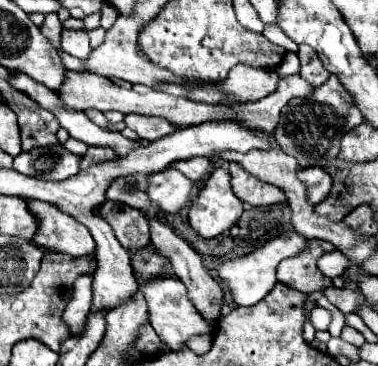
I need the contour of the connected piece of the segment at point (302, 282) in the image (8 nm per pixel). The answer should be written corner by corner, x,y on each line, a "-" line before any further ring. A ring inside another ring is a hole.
313,239
313,241
309,241
309,247
303,253
297,253
295,257
283,259
277,268
278,282
287,283
307,295
309,301
303,303
303,315
305,315
303,337
308,343
311,343
315,338
316,330
311,325
311,321
307,319
307,315
317,307
316,300
323,296
321,291
327,285
333,287
333,281
317,269
315,261
317,261
317,257
321,257
323,253
327,253
331,249
333,249
333,245
329,245
327,241

